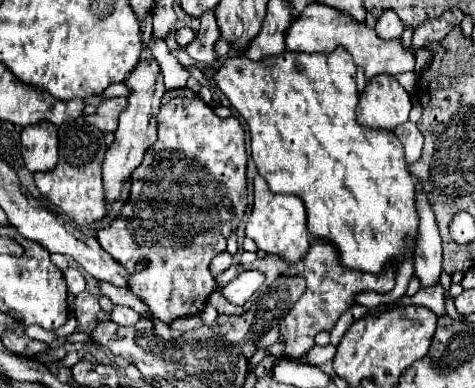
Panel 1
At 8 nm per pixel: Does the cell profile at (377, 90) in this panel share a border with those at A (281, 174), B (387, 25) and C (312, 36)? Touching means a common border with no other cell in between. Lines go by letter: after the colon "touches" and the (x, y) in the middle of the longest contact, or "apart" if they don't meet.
A: touches (364, 125)
B: apart
C: touches (381, 73)

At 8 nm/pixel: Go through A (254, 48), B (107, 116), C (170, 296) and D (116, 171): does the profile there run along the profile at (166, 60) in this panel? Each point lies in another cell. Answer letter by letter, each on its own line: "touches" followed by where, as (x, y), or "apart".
A: apart
B: apart
C: touches (176, 88)
D: touches (162, 73)

